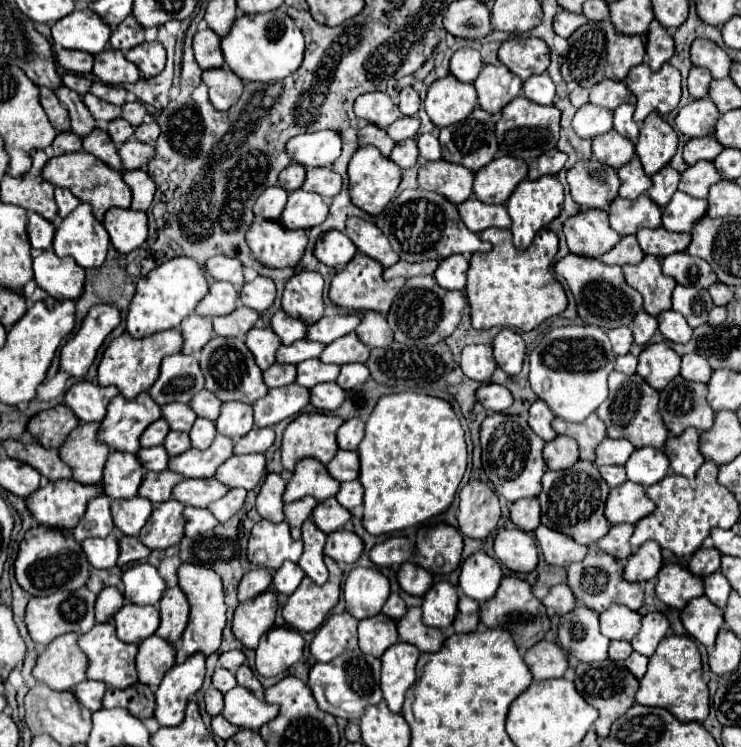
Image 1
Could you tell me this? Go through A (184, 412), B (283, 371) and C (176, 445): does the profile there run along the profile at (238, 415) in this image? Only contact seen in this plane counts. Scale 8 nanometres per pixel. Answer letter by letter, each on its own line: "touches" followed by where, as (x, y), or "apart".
A: apart
B: apart
C: apart

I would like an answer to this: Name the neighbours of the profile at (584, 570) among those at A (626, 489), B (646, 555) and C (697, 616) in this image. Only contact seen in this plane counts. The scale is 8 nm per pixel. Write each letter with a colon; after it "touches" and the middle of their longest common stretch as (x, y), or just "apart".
A: apart
B: touches (626, 579)
C: apart

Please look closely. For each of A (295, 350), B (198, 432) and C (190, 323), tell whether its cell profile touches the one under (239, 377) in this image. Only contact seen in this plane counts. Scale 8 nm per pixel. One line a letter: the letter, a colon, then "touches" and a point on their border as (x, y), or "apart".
A: apart
B: apart
C: touches (204, 345)

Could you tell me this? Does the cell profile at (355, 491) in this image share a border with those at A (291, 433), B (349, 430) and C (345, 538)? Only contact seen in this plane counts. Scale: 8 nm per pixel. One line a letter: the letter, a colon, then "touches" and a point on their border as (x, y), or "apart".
A: apart
B: apart
C: apart

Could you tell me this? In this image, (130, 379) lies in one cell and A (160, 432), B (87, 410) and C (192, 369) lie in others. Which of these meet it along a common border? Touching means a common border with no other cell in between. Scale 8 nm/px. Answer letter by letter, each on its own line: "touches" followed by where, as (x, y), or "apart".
A: apart
B: touches (108, 385)
C: touches (160, 367)

